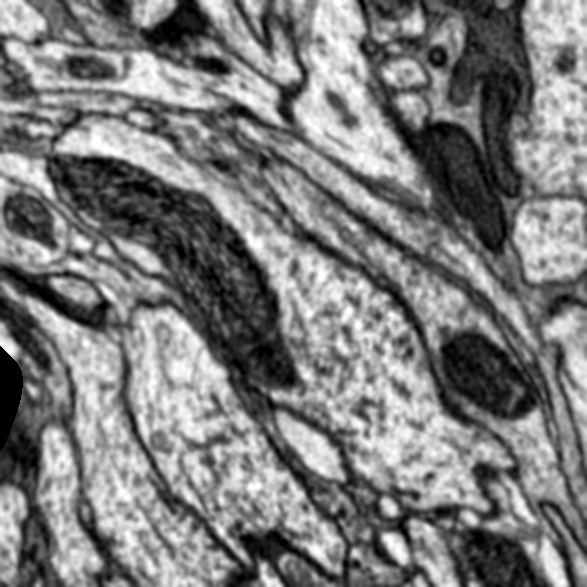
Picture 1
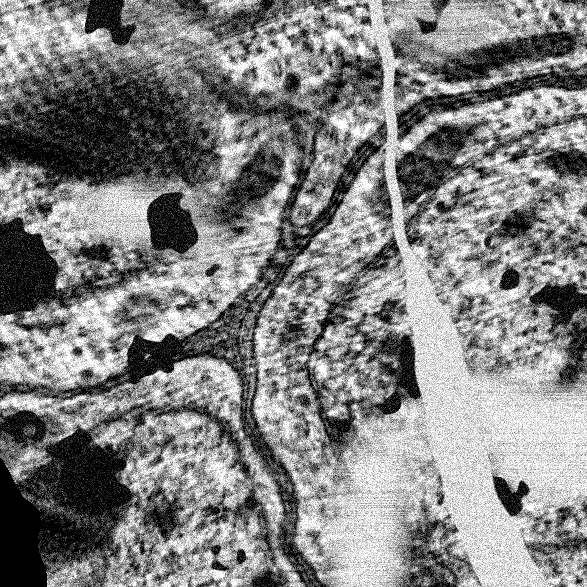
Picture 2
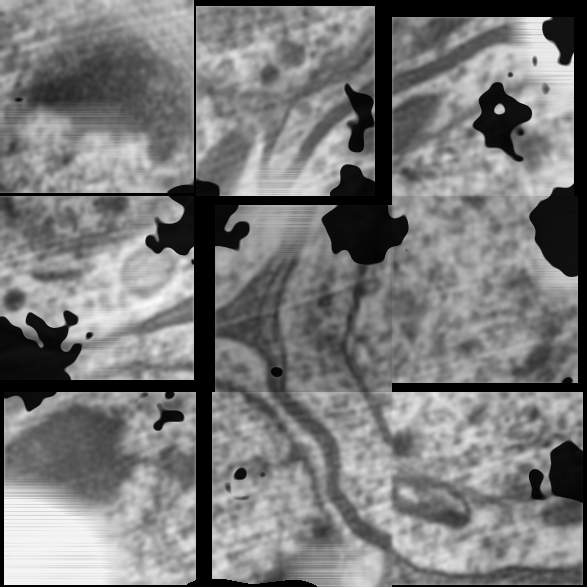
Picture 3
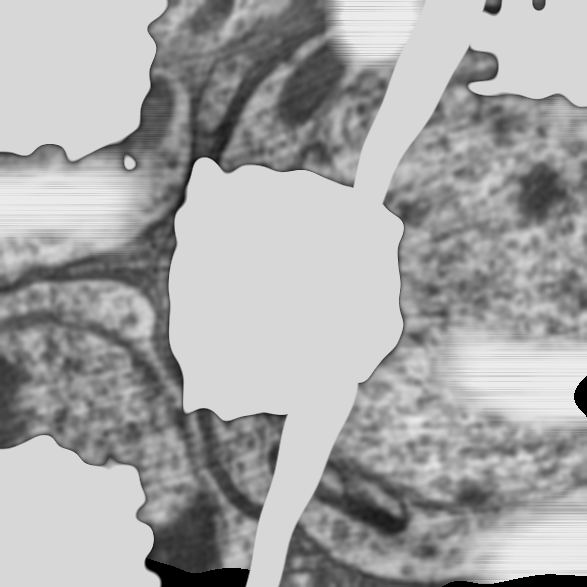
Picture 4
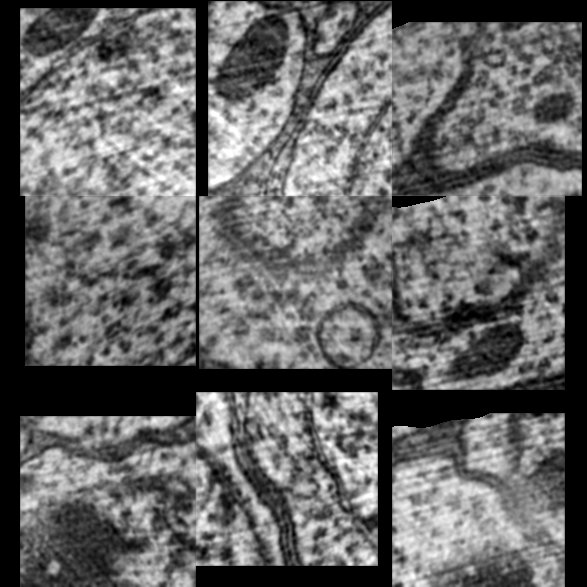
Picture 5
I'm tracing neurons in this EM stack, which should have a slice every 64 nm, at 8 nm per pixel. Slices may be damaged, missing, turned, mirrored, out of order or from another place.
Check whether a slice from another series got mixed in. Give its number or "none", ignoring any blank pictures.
1

